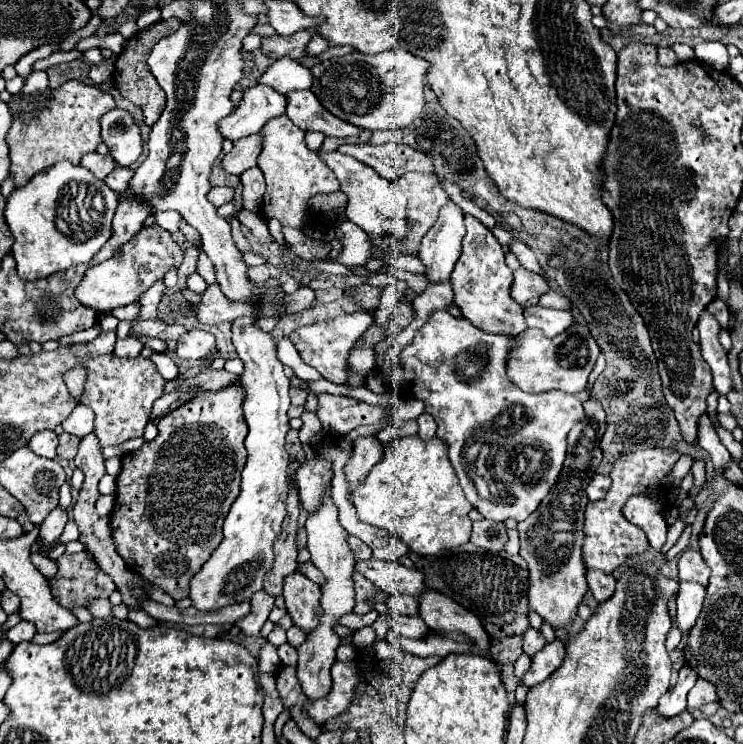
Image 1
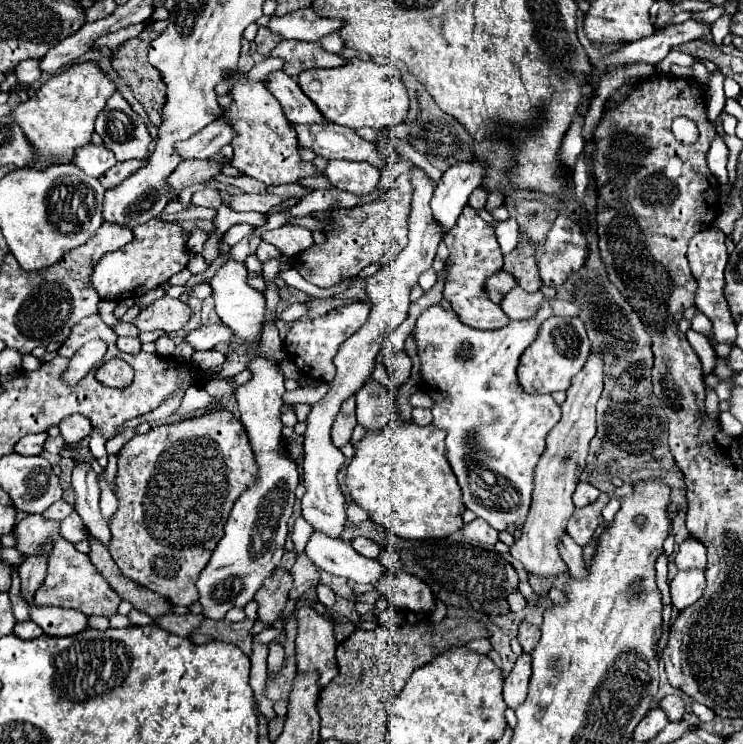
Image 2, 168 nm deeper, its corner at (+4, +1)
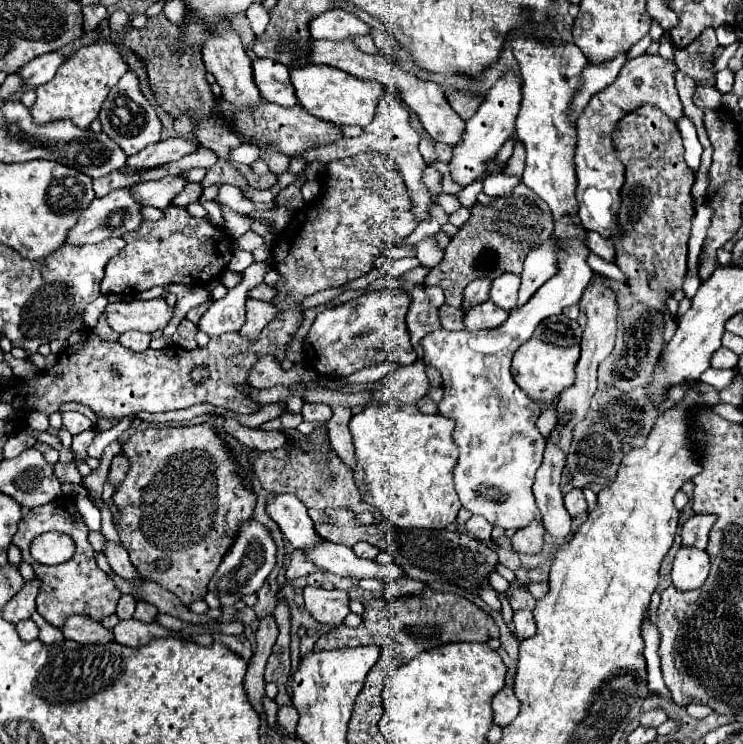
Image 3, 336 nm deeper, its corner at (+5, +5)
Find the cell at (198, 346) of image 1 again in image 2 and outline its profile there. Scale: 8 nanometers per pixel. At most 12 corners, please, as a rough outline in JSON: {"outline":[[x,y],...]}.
{"outline":[[224,322],[192,330],[184,340],[196,350],[212,350],[234,332]]}

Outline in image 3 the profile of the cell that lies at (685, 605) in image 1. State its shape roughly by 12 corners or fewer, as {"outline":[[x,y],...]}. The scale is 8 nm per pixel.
{"outline":[[681,546],[673,558],[673,586],[701,588],[709,576],[705,550]]}

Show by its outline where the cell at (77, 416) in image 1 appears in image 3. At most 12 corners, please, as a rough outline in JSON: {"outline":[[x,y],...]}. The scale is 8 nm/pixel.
{"outline":[[63,412],[63,428],[73,436],[93,428],[81,412]]}

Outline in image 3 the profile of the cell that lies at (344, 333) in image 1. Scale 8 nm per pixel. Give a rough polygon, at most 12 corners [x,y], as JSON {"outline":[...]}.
{"outline":[[401,288],[317,314],[303,348],[319,376],[413,364]]}

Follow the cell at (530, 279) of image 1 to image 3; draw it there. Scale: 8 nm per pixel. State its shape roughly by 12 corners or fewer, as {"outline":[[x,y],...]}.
{"outline":[[477,278],[465,288],[465,302],[489,300],[493,278]]}

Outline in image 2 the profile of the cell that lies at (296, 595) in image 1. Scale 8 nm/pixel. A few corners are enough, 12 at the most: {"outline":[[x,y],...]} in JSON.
{"outline":[[296,602],[296,672],[338,676],[334,626]]}

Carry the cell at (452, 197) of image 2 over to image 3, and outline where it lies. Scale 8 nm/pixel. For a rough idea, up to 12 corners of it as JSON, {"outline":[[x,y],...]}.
{"outline":[[509,72],[491,88],[449,172],[465,188],[515,130],[521,82]]}

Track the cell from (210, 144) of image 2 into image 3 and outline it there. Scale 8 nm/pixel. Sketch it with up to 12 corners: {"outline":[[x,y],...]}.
{"outline":[[187,138],[159,140],[129,156],[123,170],[161,166],[193,154]]}

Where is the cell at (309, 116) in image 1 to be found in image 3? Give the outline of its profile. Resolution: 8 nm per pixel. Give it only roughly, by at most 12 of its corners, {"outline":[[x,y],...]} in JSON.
{"outline":[[253,62],[259,92],[285,108],[299,104],[287,66]]}

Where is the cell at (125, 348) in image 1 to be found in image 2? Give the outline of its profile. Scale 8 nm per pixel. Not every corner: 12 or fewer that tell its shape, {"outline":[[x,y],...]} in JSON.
{"outline":[[118,338],[118,348],[128,354],[140,352],[140,338]]}

